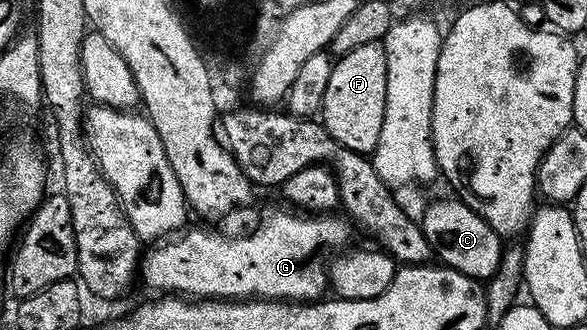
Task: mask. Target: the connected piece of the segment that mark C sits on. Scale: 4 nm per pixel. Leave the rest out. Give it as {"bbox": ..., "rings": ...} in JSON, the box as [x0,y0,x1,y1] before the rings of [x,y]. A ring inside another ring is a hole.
{"bbox":[419,199,504,281],"rings":[[[443,199],[431,204],[419,219],[434,256],[444,265],[471,279],[487,281],[494,276],[504,251],[502,236],[459,199]]]}

